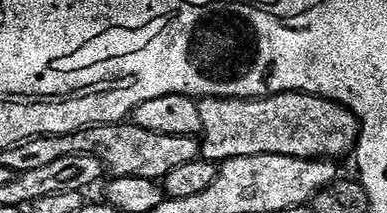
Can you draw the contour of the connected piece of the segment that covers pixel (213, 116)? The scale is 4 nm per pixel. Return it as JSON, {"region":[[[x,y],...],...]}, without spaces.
{"region":[[[290,91],[284,95],[270,95],[268,99],[229,99],[229,98],[205,98],[198,102],[198,112],[201,118],[200,131],[200,156],[211,162],[223,162],[233,157],[257,157],[258,155],[284,155],[294,159],[325,159],[339,161],[342,155],[350,156],[359,141],[359,121],[355,114],[345,109],[340,103],[334,103],[328,99],[322,99],[319,95],[302,95],[300,91]]]}

